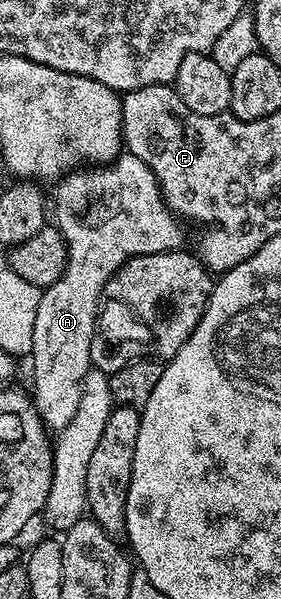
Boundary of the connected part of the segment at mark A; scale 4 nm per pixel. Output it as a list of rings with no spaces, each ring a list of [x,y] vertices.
[[[119,154],[113,163],[105,164],[101,170],[71,170],[57,180],[53,187],[52,219],[62,235],[62,240],[66,242],[66,268],[55,283],[42,291],[35,325],[32,328],[32,347],[28,359],[34,362],[34,408],[38,410],[43,425],[57,433],[68,425],[80,405],[82,383],[92,368],[90,350],[108,281],[129,259],[179,250],[185,244],[182,242],[186,235],[182,232],[183,220],[179,219],[164,201],[156,177],[148,169],[148,165],[144,165],[144,161],[140,161],[140,157],[135,155]]]

